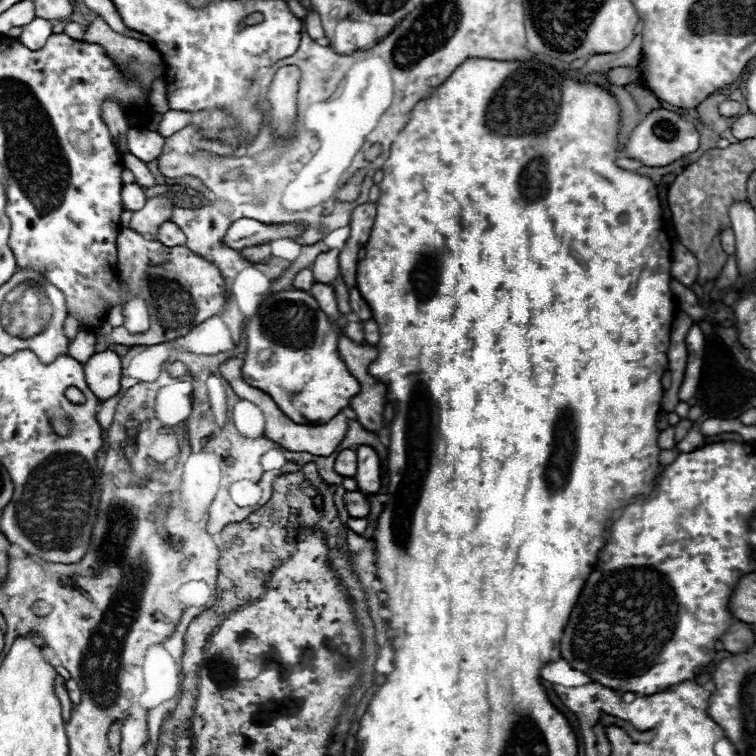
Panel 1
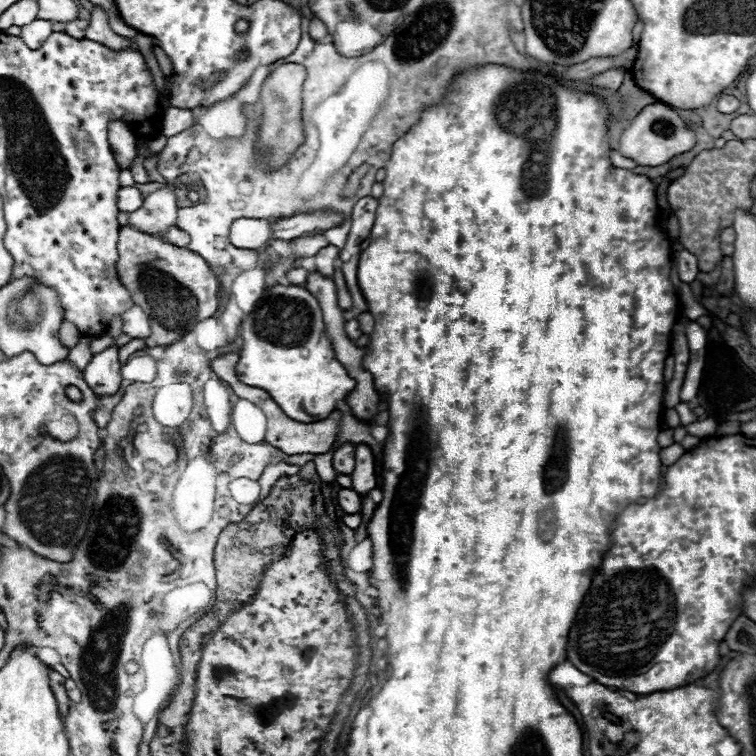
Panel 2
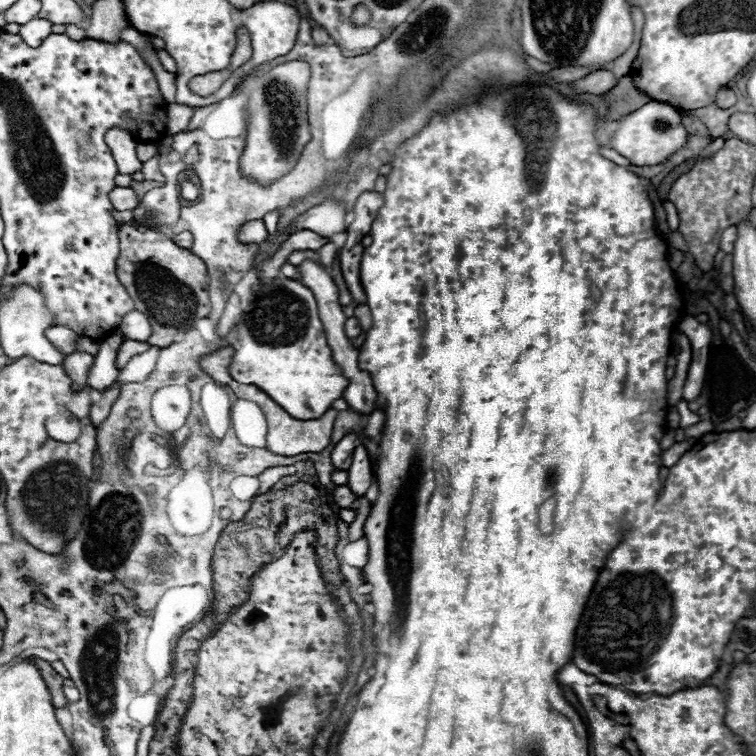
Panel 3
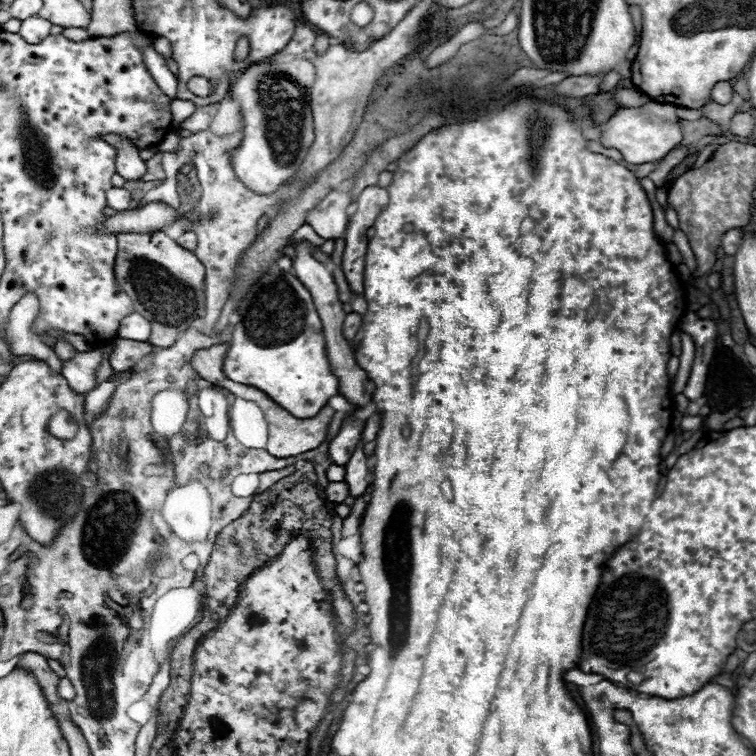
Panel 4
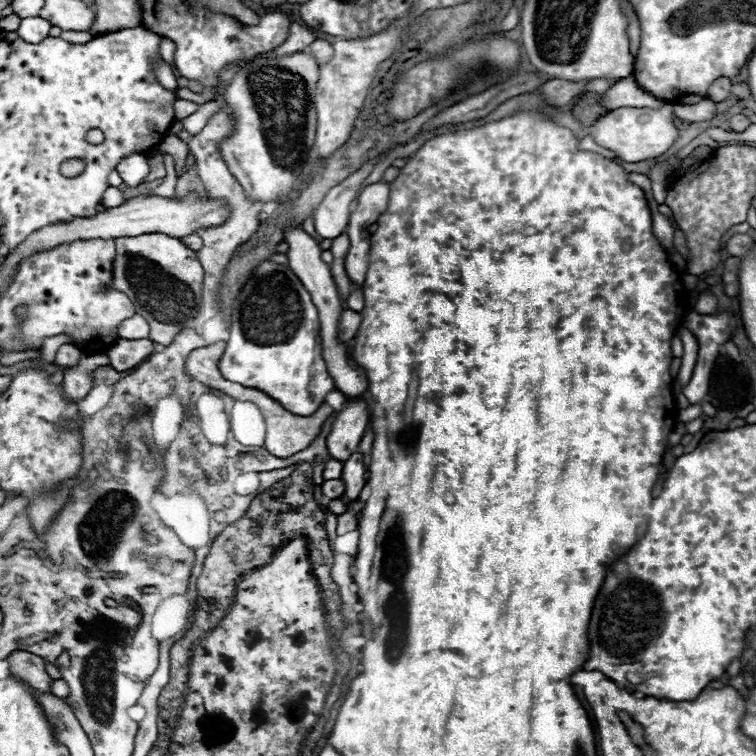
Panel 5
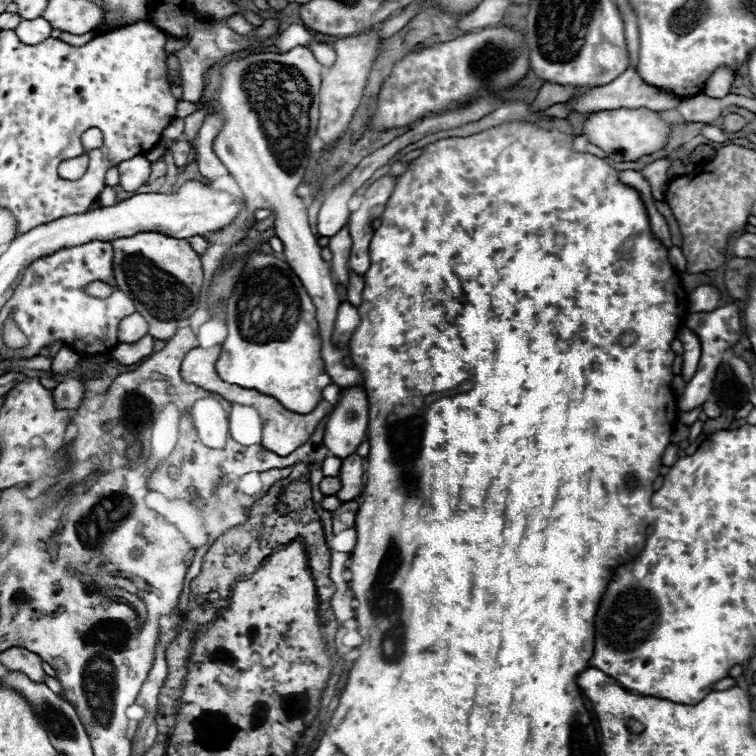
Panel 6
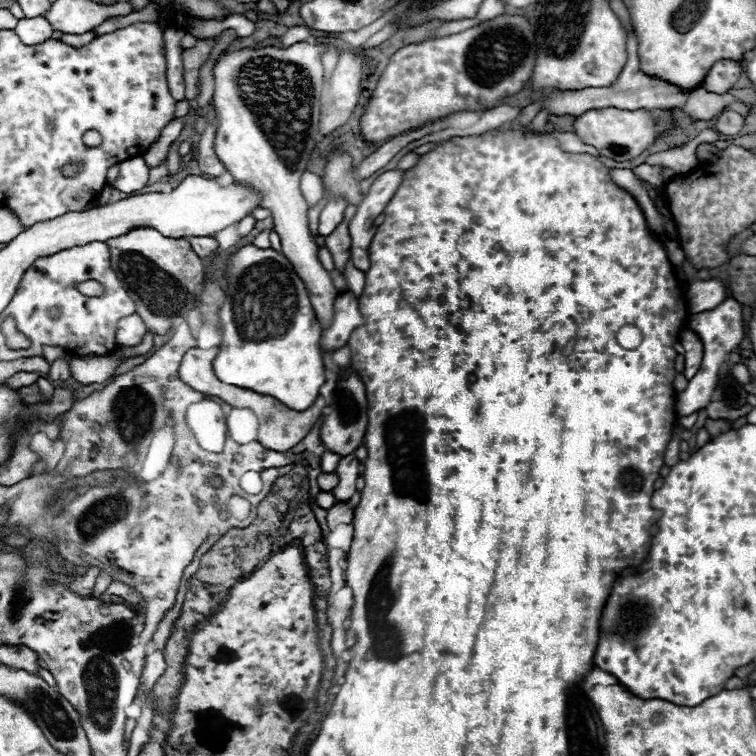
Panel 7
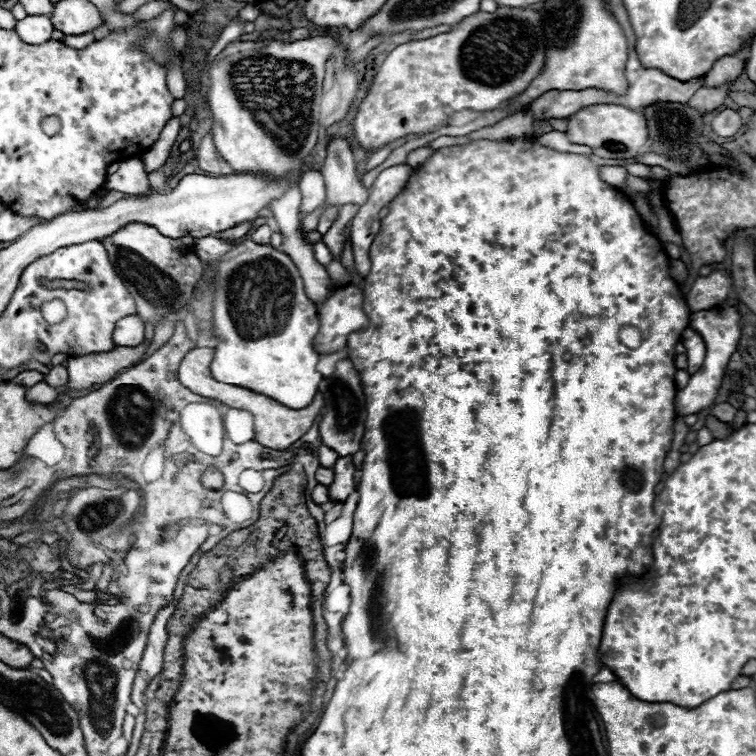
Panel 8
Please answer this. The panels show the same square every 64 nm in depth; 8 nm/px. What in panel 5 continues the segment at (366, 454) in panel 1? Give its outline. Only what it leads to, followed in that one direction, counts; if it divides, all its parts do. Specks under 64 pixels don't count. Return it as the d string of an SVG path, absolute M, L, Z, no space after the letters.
M354 452L346 462L344 462L344 468L342 468L342 482L344 482L344 494L342 498L348 498L348 500L356 500L366 484L366 468L364 468L364 462L362 462L362 454L360 452Z

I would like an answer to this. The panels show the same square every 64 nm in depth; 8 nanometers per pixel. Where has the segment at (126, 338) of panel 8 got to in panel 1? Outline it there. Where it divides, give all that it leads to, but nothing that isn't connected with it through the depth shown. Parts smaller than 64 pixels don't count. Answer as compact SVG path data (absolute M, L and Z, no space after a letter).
M130 298L124 306L124 326L130 334L144 334L150 328L150 316L144 300Z

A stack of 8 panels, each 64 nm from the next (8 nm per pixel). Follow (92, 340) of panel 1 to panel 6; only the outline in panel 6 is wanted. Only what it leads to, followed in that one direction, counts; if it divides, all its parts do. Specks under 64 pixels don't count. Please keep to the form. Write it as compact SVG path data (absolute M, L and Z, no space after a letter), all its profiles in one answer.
M66 378L54 388L54 404L58 410L74 410L82 402L84 384L78 378Z

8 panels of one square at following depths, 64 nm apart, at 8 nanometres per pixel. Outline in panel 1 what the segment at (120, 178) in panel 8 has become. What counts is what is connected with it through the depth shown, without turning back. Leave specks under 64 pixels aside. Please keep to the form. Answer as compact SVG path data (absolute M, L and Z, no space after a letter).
M104 102L102 106L102 118L110 130L110 136L112 136L112 142L116 144L118 152L122 156L126 156L130 150L128 150L128 142L126 142L126 134L130 130L130 124L126 122L126 116L122 114L122 110L118 108L118 104L114 102Z

